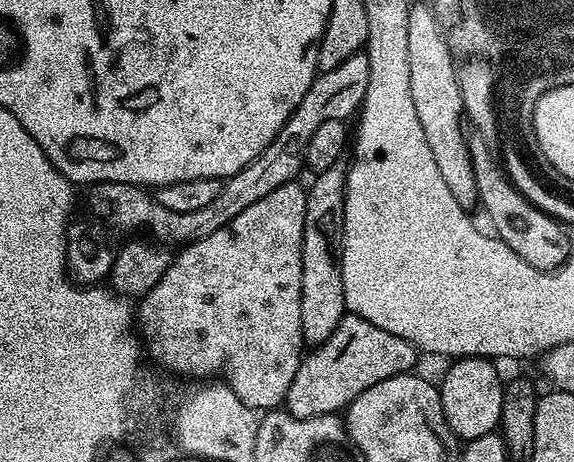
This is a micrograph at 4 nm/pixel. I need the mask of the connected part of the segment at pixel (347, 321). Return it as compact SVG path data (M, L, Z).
M347 312L333 328L333 332L319 346L304 353L303 362L297 368L297 376L293 376L293 384L289 384L285 409L287 413L298 418L312 418L326 414L339 414L346 411L347 406L365 388L373 388L373 384L381 384L381 380L389 380L389 376L409 374L416 369L415 357L417 351L411 343L401 340L401 336L393 336L393 332L385 332L385 328L377 328L377 324L369 324L361 316Z

